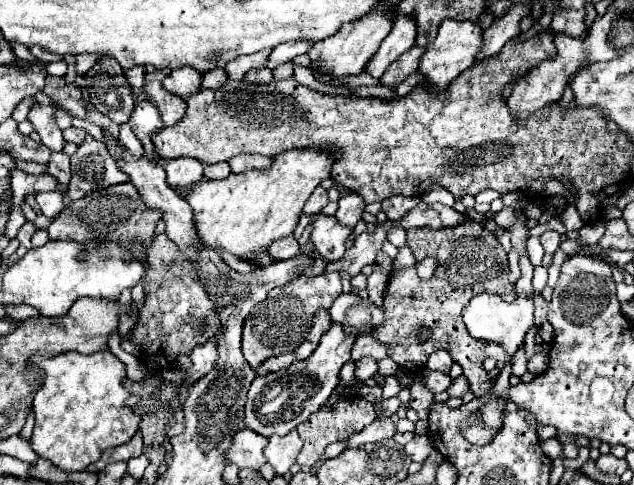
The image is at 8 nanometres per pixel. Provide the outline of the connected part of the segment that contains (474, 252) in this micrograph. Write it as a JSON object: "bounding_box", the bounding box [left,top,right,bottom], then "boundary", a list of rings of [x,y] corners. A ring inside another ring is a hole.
{"bounding_box":[373,221,517,395],"boundary":[[[463,221],[463,225],[455,229],[407,229],[407,247],[413,251],[417,261],[423,261],[425,257],[437,257],[437,269],[431,279],[419,279],[415,267],[405,267],[389,277],[383,305],[385,321],[373,331],[373,337],[391,347],[389,357],[405,371],[419,371],[427,357],[437,349],[449,351],[453,361],[463,367],[463,375],[467,377],[473,395],[487,395],[493,383],[489,381],[483,361],[493,357],[497,361],[497,369],[501,371],[505,367],[507,353],[503,353],[501,345],[473,339],[461,321],[461,311],[463,305],[475,297],[475,293],[497,293],[505,301],[515,301],[517,291],[509,281],[507,251],[499,245],[495,235],[487,233],[487,229],[475,221]],[[421,325],[429,329],[429,339],[423,343],[415,333]]]}

